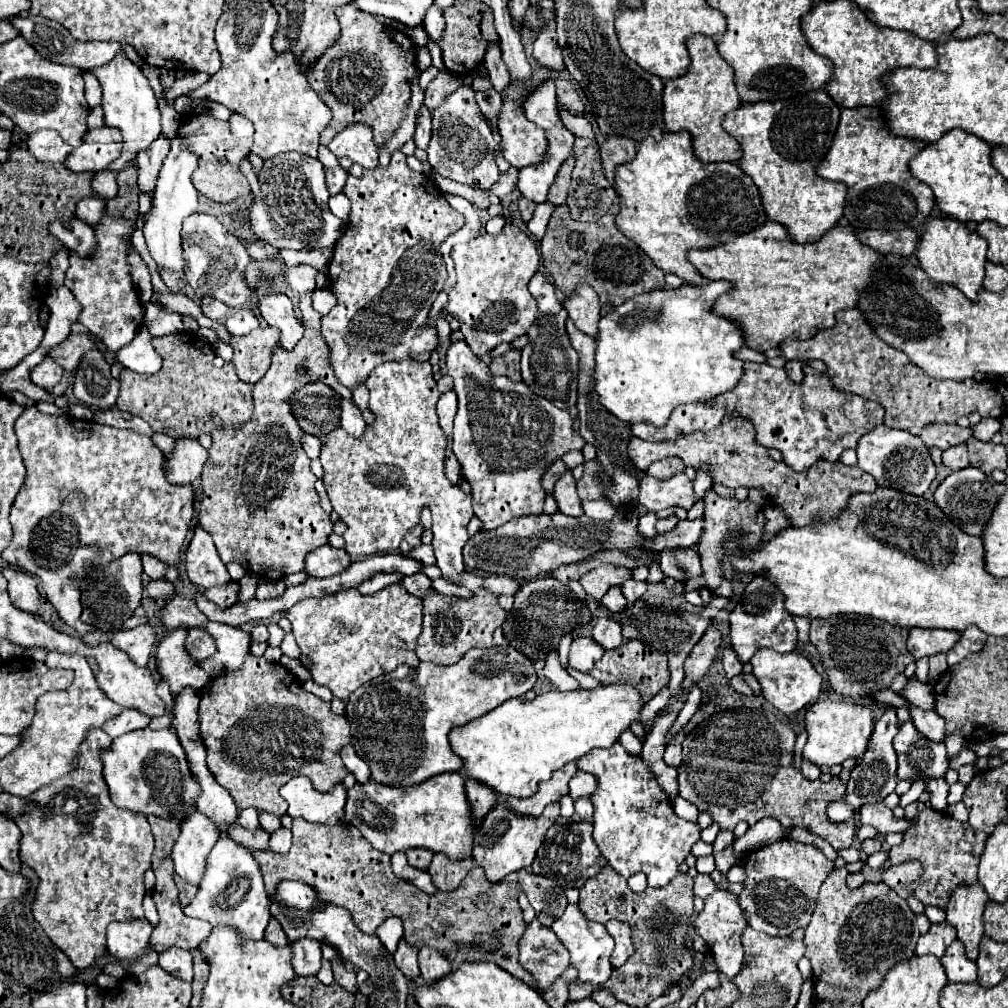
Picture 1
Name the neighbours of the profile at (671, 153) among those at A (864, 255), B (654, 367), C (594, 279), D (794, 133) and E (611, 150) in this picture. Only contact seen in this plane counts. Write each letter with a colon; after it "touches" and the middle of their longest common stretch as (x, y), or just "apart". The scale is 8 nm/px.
A: touches (715, 246)
B: touches (701, 285)
C: touches (634, 241)
D: touches (757, 188)
E: touches (625, 162)

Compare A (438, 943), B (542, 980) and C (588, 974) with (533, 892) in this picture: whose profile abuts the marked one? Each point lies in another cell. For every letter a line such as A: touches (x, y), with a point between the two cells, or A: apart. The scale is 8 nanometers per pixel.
A: touches (519, 882)
B: touches (542, 922)
C: touches (560, 916)

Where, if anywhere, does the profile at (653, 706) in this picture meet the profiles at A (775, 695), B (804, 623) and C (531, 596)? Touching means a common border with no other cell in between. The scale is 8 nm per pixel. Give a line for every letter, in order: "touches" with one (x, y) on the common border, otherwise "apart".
A: apart
B: apart
C: apart

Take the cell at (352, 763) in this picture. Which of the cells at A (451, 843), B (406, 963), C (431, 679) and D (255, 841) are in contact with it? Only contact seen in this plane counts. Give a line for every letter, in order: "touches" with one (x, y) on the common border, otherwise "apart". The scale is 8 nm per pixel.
A: touches (364, 782)
B: apart
C: touches (362, 760)
D: apart

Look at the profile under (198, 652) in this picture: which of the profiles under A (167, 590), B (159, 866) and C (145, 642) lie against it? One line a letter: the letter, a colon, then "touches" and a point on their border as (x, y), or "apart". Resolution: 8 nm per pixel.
A: apart
B: apart
C: apart

